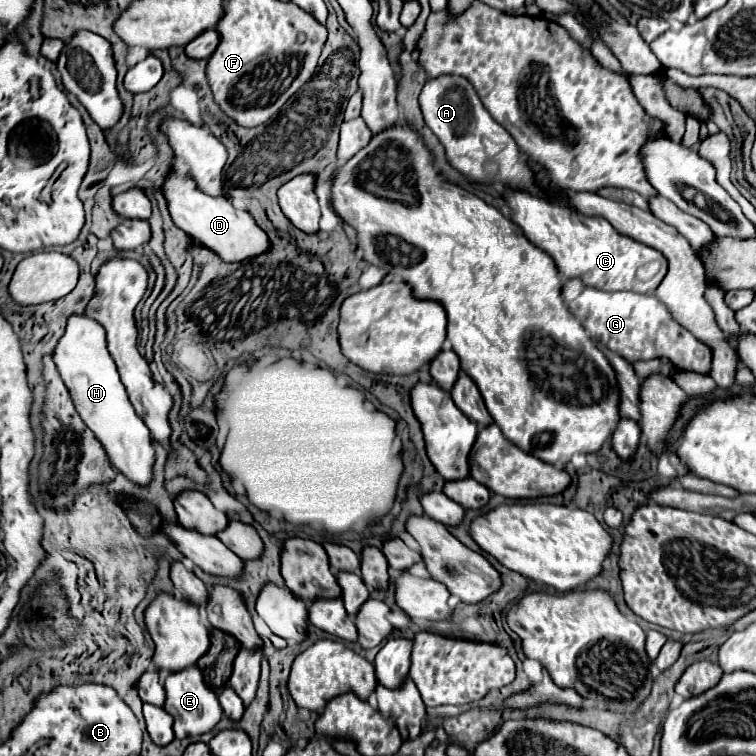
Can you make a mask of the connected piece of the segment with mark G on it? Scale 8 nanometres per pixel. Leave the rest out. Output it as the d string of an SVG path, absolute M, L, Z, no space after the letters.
M574 277L564 281L562 297L570 313L576 319L580 319L586 333L590 333L592 339L598 337L598 341L604 347L618 353L626 361L634 363L638 359L648 361L656 357L666 357L672 361L672 365L676 365L676 369L696 371L704 375L710 373L710 349L702 345L702 341L692 337L690 331L682 329L670 317L670 313L666 313L666 307L658 305L658 299L654 295L640 295L632 291L608 293L602 289L582 285L582 281Z

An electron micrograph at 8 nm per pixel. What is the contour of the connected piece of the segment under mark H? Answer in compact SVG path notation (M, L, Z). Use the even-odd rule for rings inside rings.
M70 317L66 333L54 351L54 363L74 397L74 405L84 419L84 423L102 439L102 445L108 453L110 465L126 475L128 479L148 485L154 465L154 447L150 441L150 431L144 421L134 413L134 407L128 401L126 389L118 377L116 363L106 349L106 331L102 325L94 323L88 317Z

